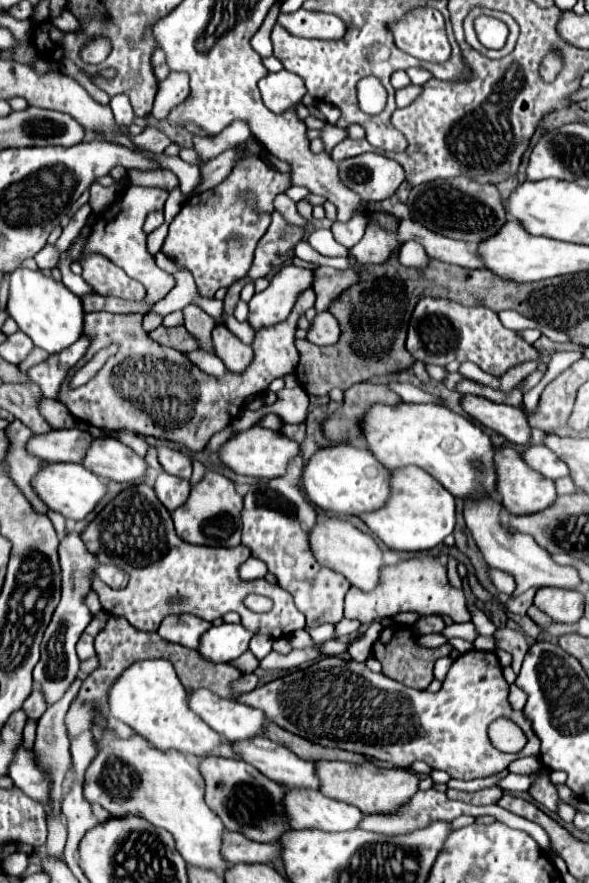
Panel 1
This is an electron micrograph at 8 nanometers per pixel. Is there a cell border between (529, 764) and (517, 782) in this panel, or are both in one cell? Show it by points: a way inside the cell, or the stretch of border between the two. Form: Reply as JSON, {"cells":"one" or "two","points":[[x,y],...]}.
{"cells":"two","points":[[509,773],[531,774],[532,772],[537,772],[543,765]]}

